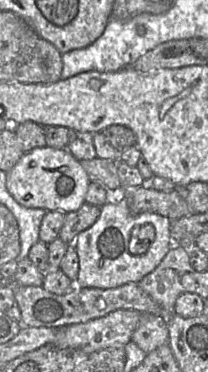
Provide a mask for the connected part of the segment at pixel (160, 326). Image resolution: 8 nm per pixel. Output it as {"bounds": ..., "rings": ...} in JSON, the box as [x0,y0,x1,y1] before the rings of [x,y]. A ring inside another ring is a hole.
{"bounds":[131,314,168,354],"rings":[[[141,314],[140,322],[134,330],[131,341],[146,354],[168,344],[167,318],[151,314]]]}

